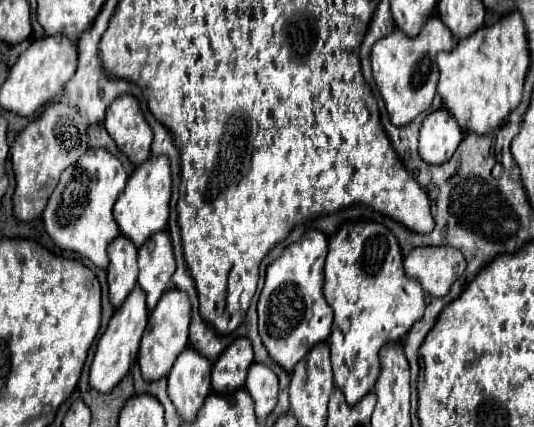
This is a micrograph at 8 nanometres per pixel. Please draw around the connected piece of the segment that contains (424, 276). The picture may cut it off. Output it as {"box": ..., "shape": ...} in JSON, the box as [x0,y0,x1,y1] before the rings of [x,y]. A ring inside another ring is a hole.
{"box":[405,247,465,297],"shape":[[[415,247],[405,259],[405,273],[407,277],[419,279],[425,293],[433,297],[445,297],[451,283],[461,277],[465,271],[465,257],[455,247]]]}

